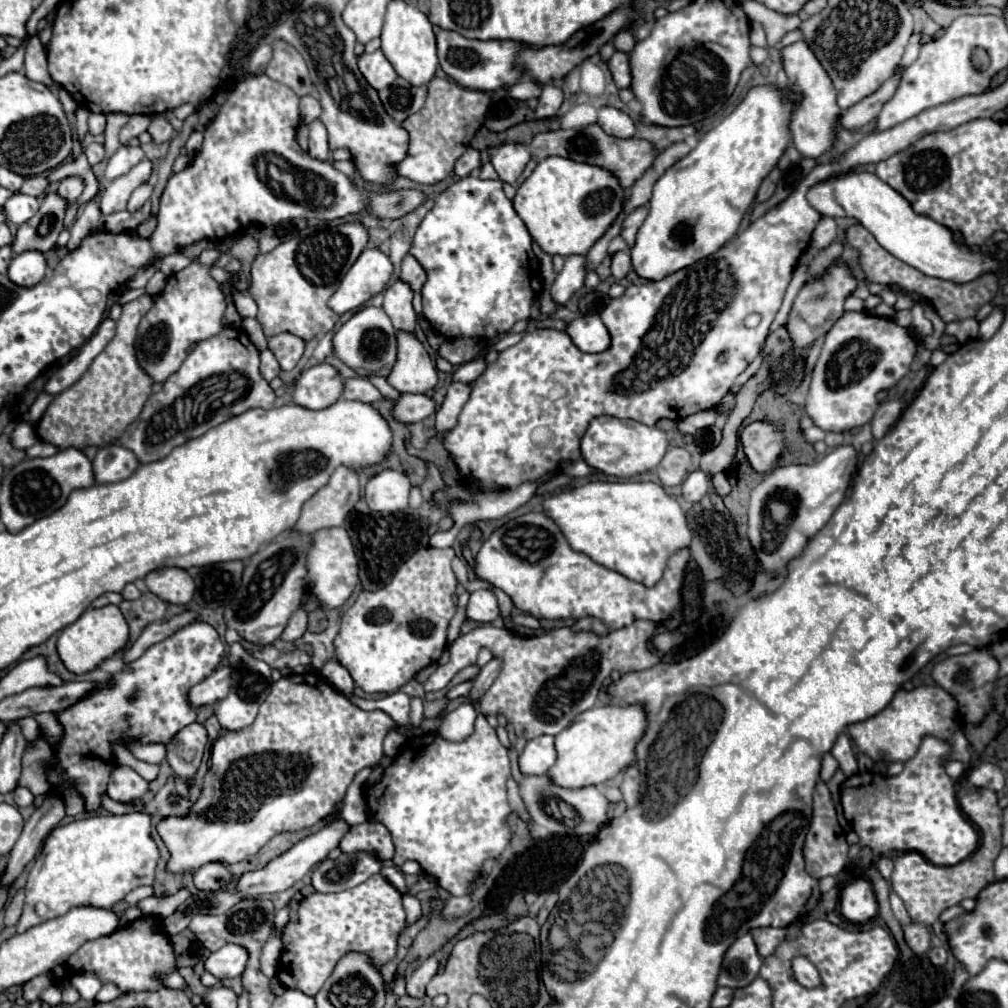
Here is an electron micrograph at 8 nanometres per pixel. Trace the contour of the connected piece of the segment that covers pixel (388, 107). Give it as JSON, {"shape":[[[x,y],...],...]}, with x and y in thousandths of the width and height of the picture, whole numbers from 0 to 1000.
{"shape":[[[394,76],[394,84],[386,84],[380,90],[376,90],[376,96],[380,100],[382,110],[392,118],[392,120],[402,120],[410,112],[414,112],[424,96],[424,86],[412,86],[406,80]]]}

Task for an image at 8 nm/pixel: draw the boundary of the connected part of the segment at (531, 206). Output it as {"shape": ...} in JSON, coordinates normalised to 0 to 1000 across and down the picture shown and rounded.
{"shape":[[[543,156],[535,160],[529,172],[515,184],[509,205],[541,251],[564,255],[580,253],[618,209],[620,199],[622,189],[616,188],[608,172],[561,156]]]}

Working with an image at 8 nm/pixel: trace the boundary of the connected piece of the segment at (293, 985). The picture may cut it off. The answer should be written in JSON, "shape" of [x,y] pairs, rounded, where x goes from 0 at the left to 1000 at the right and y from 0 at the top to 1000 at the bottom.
{"shape":[[[376,866],[336,886],[311,886],[297,896],[297,914],[283,920],[283,943],[277,951],[275,967],[287,981],[314,987],[334,953],[346,943],[368,947],[374,959],[386,955],[394,945],[394,932],[402,924],[402,904],[398,886]]]}

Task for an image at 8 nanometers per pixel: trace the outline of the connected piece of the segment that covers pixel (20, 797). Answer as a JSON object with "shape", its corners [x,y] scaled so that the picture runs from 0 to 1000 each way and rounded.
{"shape":[[[17,781],[17,783],[13,785],[13,791],[15,791],[15,797],[17,797],[19,801],[29,801],[29,799],[33,799],[33,789],[31,789],[31,785],[25,783],[25,781]]]}

